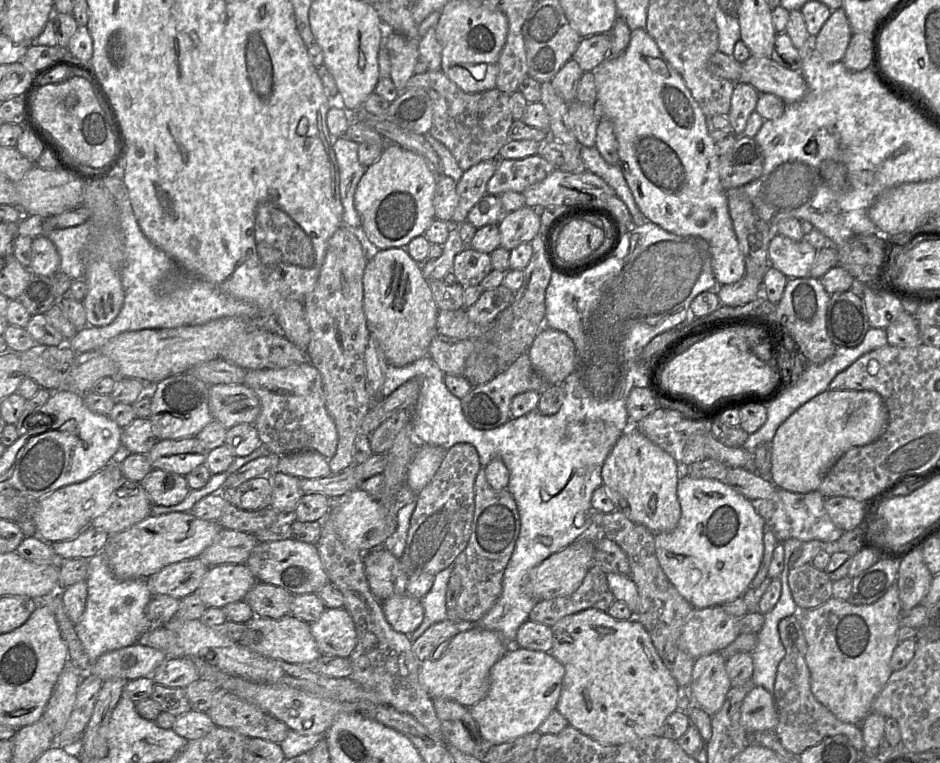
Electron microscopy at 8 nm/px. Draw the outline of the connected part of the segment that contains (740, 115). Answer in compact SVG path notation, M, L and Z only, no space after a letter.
M736 82L727 118L739 137L743 135L747 120L755 111L759 92L750 84Z

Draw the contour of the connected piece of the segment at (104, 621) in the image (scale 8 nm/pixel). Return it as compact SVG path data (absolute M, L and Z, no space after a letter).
M103 552L89 559L86 582L86 606L79 622L74 624L74 628L92 663L106 652L139 642L140 637L153 625L146 614L146 607L153 595L145 579L115 578Z

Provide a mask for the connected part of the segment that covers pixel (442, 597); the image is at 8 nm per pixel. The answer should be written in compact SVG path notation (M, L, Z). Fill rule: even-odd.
M448 567L434 576L430 591L421 599L424 617L420 626L409 635L412 641L419 638L431 625L447 619L446 590L453 568Z

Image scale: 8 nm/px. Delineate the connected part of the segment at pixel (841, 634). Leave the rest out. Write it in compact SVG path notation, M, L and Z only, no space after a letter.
M896 583L872 604L853 605L831 597L817 608L799 611L807 644L805 661L810 671L811 691L840 721L860 725L885 687L893 672L892 654L899 644L901 612Z

